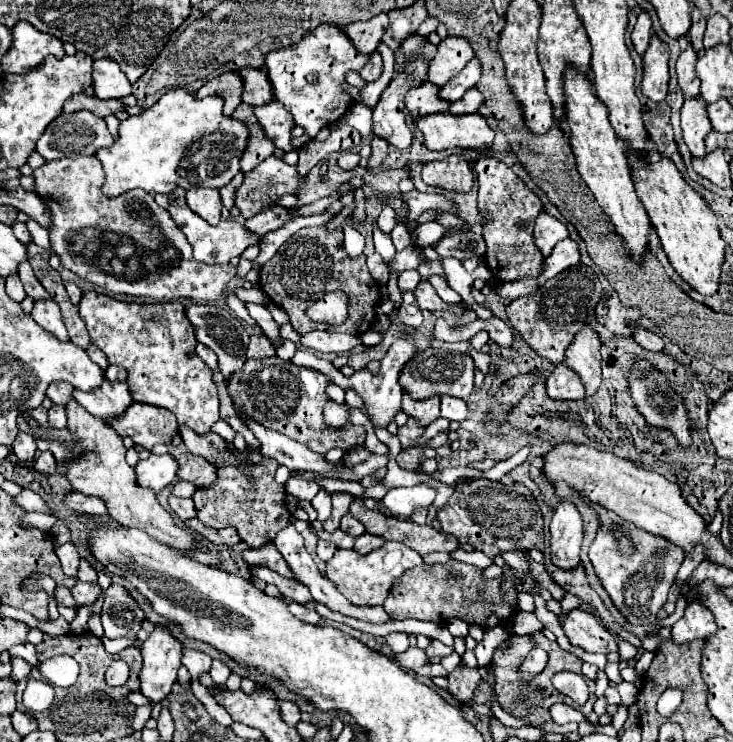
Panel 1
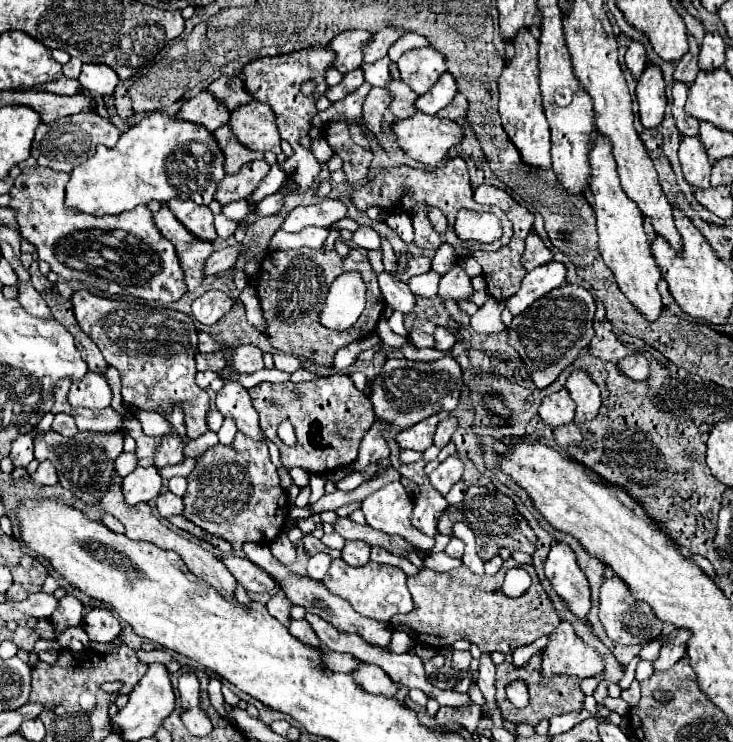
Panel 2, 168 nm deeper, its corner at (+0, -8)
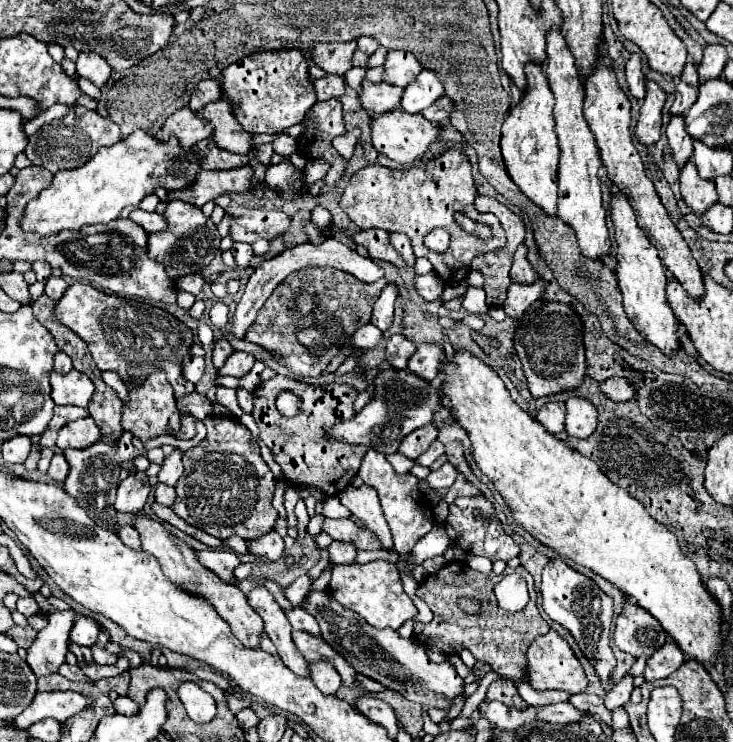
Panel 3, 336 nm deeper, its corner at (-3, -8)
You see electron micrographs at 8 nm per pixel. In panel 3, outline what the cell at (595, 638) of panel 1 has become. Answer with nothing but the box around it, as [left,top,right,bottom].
[526,630,588,694]

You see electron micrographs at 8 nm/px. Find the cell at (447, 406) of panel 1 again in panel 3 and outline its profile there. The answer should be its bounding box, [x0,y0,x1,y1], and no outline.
[416,440,444,466]

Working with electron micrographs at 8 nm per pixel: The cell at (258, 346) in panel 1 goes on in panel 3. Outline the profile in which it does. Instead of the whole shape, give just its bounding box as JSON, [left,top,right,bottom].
[218,352,254,378]

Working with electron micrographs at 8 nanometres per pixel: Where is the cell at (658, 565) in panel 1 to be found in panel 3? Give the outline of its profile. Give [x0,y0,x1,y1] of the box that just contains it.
[614,604,666,658]

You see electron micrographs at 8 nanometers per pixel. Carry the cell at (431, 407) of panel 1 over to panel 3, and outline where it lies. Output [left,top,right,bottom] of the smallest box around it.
[398,424,438,460]

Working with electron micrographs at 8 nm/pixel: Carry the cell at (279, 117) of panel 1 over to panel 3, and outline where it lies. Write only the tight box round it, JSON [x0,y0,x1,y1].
[198,100,252,154]

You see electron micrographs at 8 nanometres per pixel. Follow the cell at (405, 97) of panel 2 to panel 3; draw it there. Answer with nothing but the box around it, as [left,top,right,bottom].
[358,80,402,114]

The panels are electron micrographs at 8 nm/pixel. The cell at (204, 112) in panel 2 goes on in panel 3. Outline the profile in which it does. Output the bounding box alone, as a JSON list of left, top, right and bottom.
[160,106,212,148]

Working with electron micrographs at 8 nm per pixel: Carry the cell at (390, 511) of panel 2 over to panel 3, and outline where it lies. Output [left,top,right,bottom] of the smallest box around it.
[358,450,434,556]

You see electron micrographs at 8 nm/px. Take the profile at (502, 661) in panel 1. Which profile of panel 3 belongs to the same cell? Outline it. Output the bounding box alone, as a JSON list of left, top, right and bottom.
[486,678,528,708]

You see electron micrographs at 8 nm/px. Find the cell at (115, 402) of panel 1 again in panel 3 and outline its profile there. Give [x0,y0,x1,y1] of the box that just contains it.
[50,370,94,408]

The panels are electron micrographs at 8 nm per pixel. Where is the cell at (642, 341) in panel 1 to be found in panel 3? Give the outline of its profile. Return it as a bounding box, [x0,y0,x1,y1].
[600,378,634,402]

